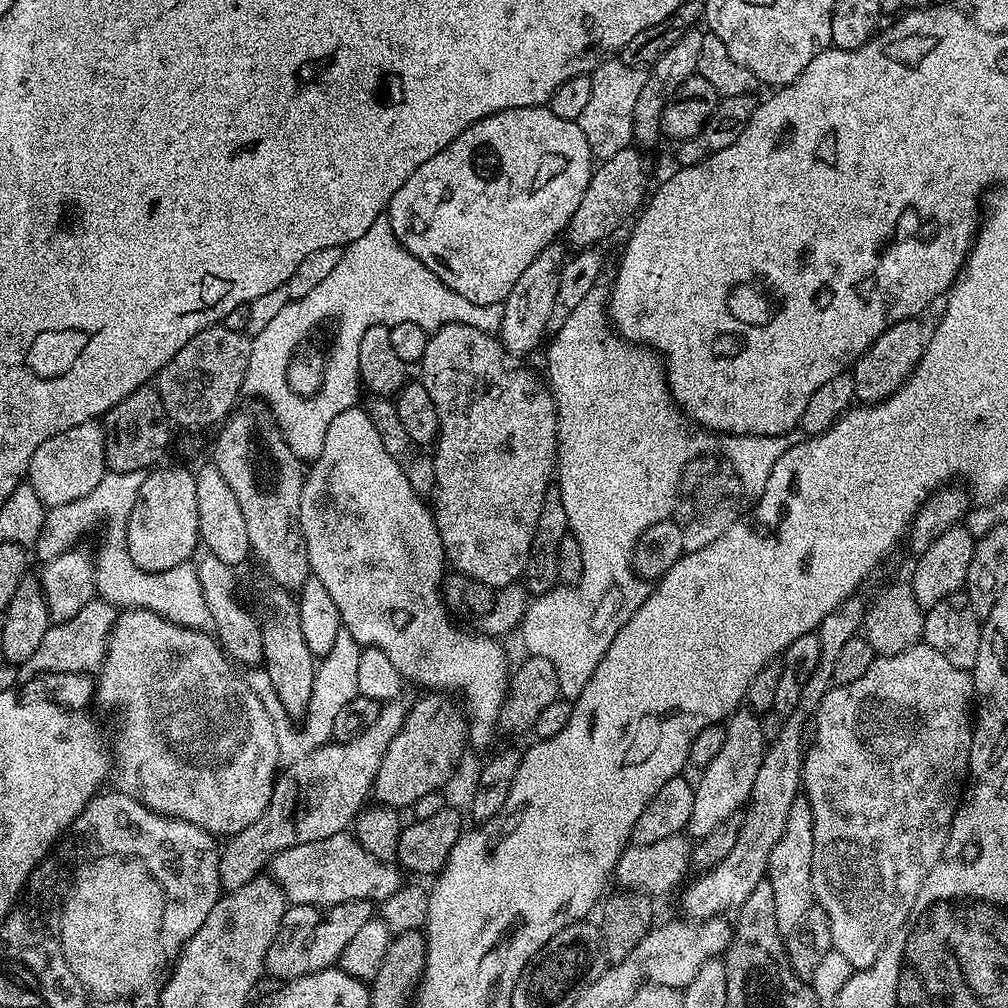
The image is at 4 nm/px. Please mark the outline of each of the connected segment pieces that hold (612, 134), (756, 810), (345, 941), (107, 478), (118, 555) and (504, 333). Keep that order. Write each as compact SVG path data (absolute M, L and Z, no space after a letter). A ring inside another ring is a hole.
M618 58L601 61L591 73L592 84L590 101L579 114L577 124L585 135L595 161L609 160L619 151L633 145L633 108L645 85L648 72L645 69L632 69Z
M785 719L781 723L778 738L767 745L759 772L755 776L755 786L743 813L744 820L741 819L737 827L739 836L734 849L722 862L705 874L700 874L692 884L687 883L681 891L683 894L679 913L684 920L699 924L714 916L723 915L724 911L732 907L738 910L754 887L758 886L758 882L765 879L771 865L772 853L784 836L790 806L797 799L798 784L801 785L802 782L805 753L802 748L800 752L800 740L804 736L805 721L796 719Z
M364 902L331 904L328 908L292 904L284 913L270 950L266 950L264 972L277 976L277 981L287 982L333 967L339 961L342 950L350 946L350 938L354 938L354 934L358 934L358 930L362 930L364 923L370 919L368 908L369 905Z
M109 471L102 478L102 482L98 482L98 486L94 486L94 490L90 490L90 494L86 498L80 498L78 502L51 509L44 517L44 531L40 533L40 537L36 539L34 545L34 551L41 556L41 561L52 561L54 557L69 551L75 545L72 543L79 536L94 531L99 524L116 524L119 520L120 523L127 521L132 507L140 496L140 487L144 478L144 472Z
M106 550L96 560L96 596L108 604L125 609L149 608L160 616L188 628L208 630L212 628L210 608L202 598L202 582L198 582L196 564L179 564L165 572L143 572L127 552Z
M545 250L541 252L538 258L534 258L532 265L526 270L522 270L518 282L514 282L514 286L502 301L504 313L500 316L498 339L504 345L505 352L509 354L534 351L539 346L540 339L546 336L548 332L548 319L550 318L550 310L554 310L554 297L558 294L558 278L560 277L561 266L561 261L559 259L555 260L550 253L551 251Z

